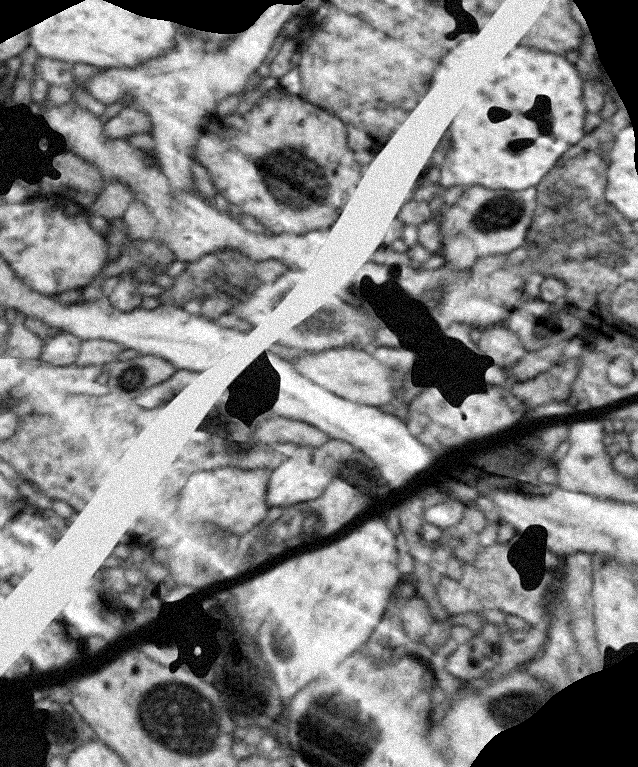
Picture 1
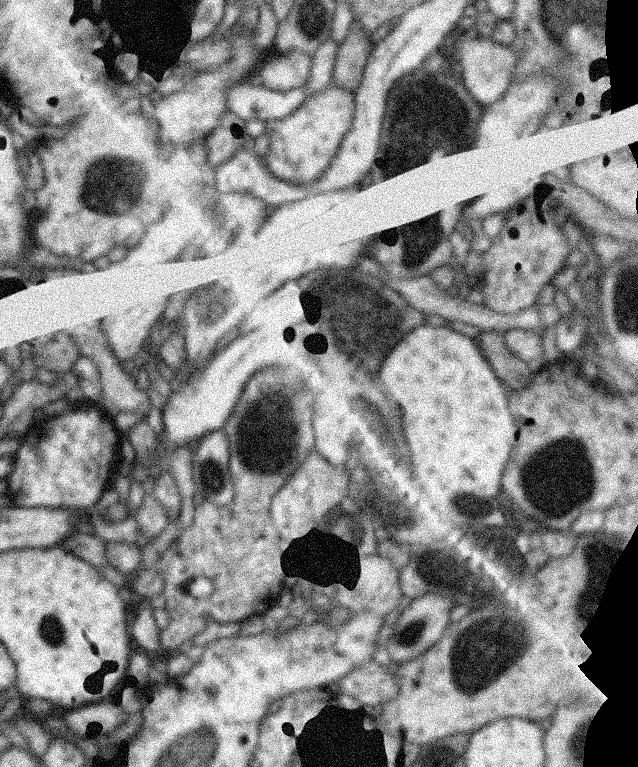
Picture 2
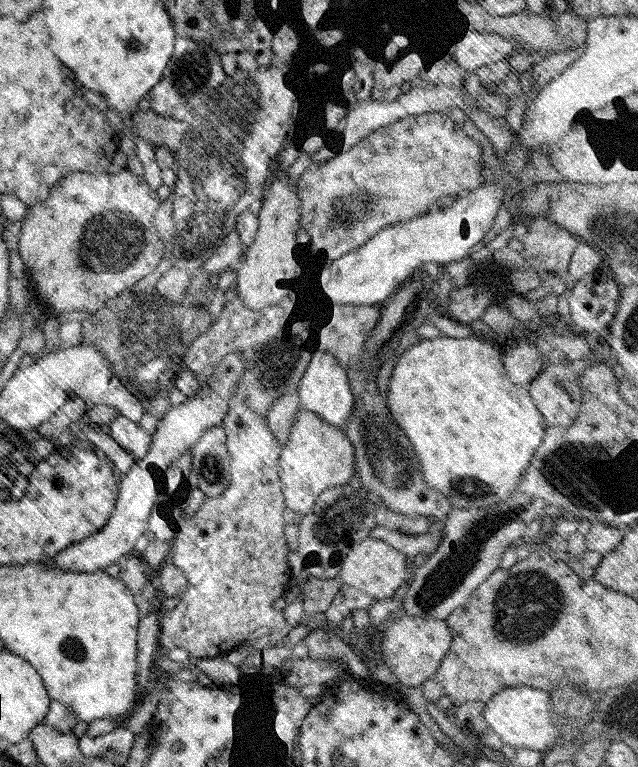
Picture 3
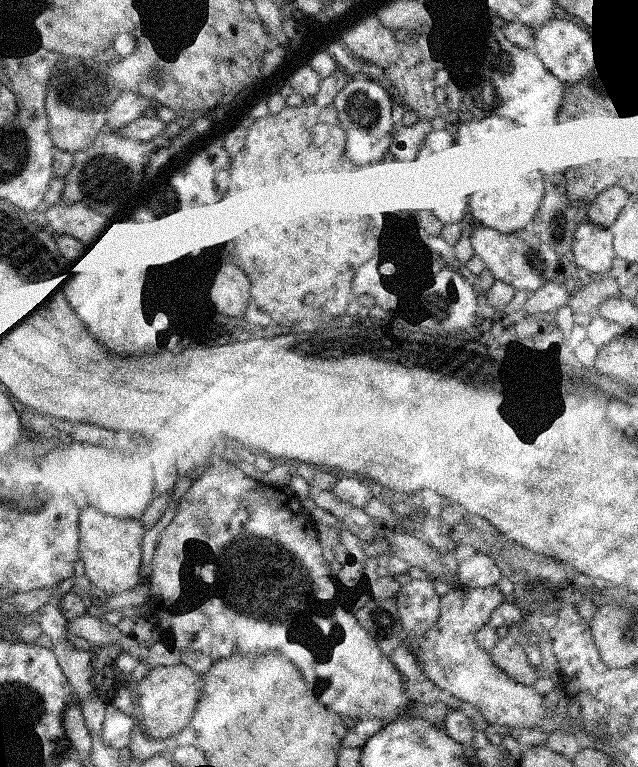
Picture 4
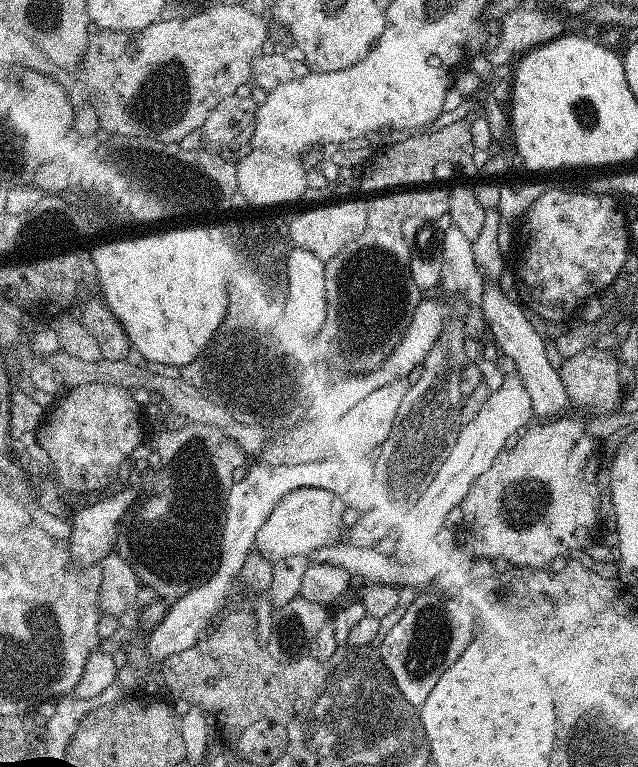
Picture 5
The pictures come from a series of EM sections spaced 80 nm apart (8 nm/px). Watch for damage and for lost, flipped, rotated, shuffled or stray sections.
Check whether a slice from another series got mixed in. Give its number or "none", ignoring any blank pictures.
4

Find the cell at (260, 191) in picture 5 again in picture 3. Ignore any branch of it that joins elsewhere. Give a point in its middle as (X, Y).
(374, 566)

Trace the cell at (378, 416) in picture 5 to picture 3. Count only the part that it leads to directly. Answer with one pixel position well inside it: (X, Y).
(269, 265)

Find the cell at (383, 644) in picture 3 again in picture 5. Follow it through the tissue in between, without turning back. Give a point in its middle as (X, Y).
(269, 71)

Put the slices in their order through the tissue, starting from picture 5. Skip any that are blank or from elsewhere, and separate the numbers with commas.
5, 2, 1, 3

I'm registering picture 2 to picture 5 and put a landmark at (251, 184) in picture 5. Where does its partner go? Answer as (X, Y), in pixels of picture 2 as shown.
(394, 578)

